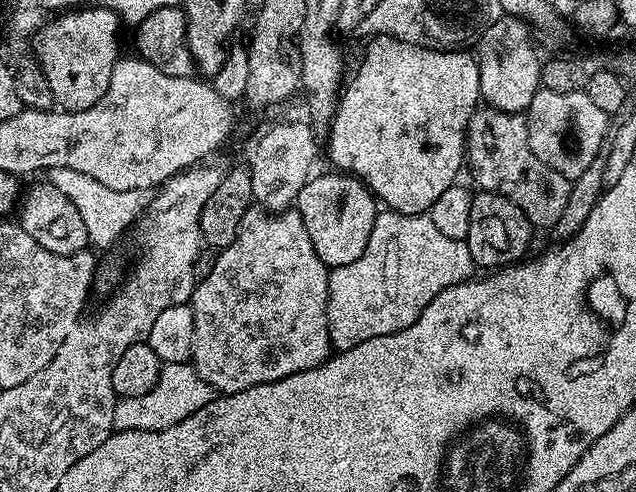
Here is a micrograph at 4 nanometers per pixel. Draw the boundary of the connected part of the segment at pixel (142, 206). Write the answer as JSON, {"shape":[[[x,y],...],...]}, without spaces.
{"shape":[[[54,170],[51,181],[75,208],[79,208],[79,216],[83,216],[85,231],[90,243],[97,246],[113,246],[125,234],[125,229],[132,227],[141,215],[149,208],[151,194],[148,190],[128,190],[119,192],[115,188],[107,188],[107,184],[99,184],[99,180],[91,180],[91,176],[83,176],[70,170]]]}

